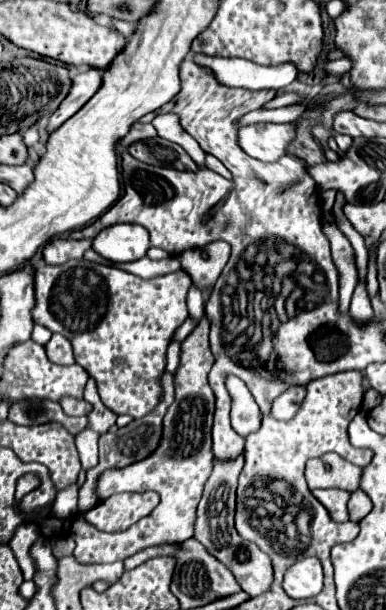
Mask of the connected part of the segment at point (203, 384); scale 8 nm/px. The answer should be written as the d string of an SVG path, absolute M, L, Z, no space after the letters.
M203 316L197 328L181 344L181 362L175 374L175 402L169 406L165 414L163 438L157 452L127 468L103 472L97 484L97 492L101 498L109 498L111 494L117 492L153 490L161 494L161 502L147 518L139 520L131 528L117 534L105 534L93 528L79 514L71 526L71 536L75 538L77 544L73 556L81 564L105 564L105 562L125 560L147 546L181 544L193 536L195 510L213 462L211 422L215 412L215 396L207 384L207 374L211 366L213 366L213 354L209 350L209 320L207 316Z

